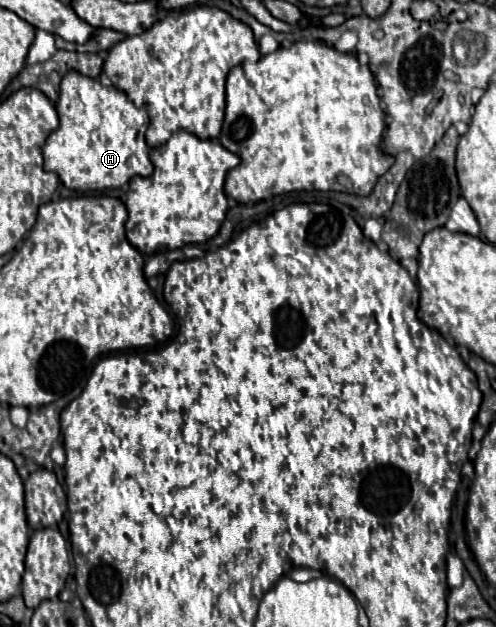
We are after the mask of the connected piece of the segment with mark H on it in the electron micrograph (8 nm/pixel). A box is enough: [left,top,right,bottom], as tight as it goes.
[43,71,153,191]

